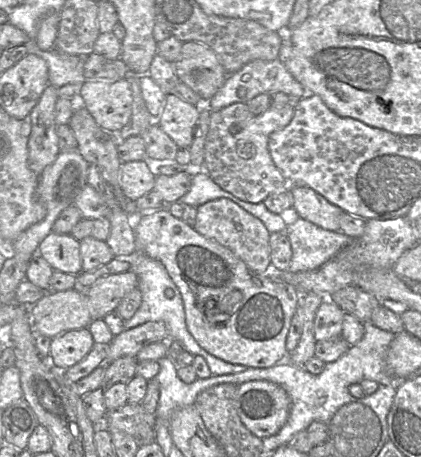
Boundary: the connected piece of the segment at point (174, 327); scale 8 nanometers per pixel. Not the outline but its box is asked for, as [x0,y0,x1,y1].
[124,249,248,375]

